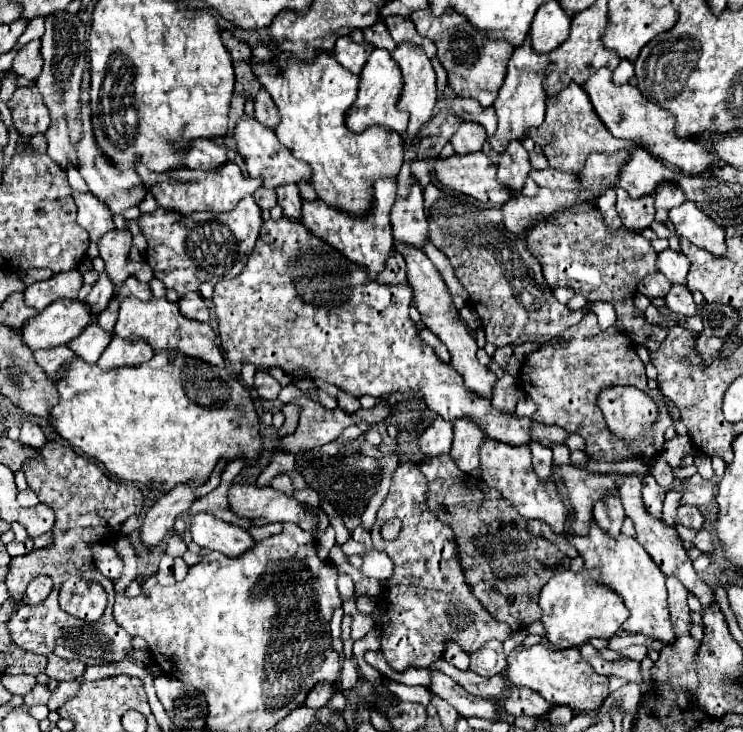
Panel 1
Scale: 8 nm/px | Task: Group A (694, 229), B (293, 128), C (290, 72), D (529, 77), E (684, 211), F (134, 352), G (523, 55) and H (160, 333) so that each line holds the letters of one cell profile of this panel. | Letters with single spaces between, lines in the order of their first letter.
A E
B C
D G
F
H

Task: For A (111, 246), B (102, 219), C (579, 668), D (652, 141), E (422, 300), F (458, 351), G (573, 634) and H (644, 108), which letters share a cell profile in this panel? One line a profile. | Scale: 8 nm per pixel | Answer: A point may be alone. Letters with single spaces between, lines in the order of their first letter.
A
B
C
D H
E F
G

